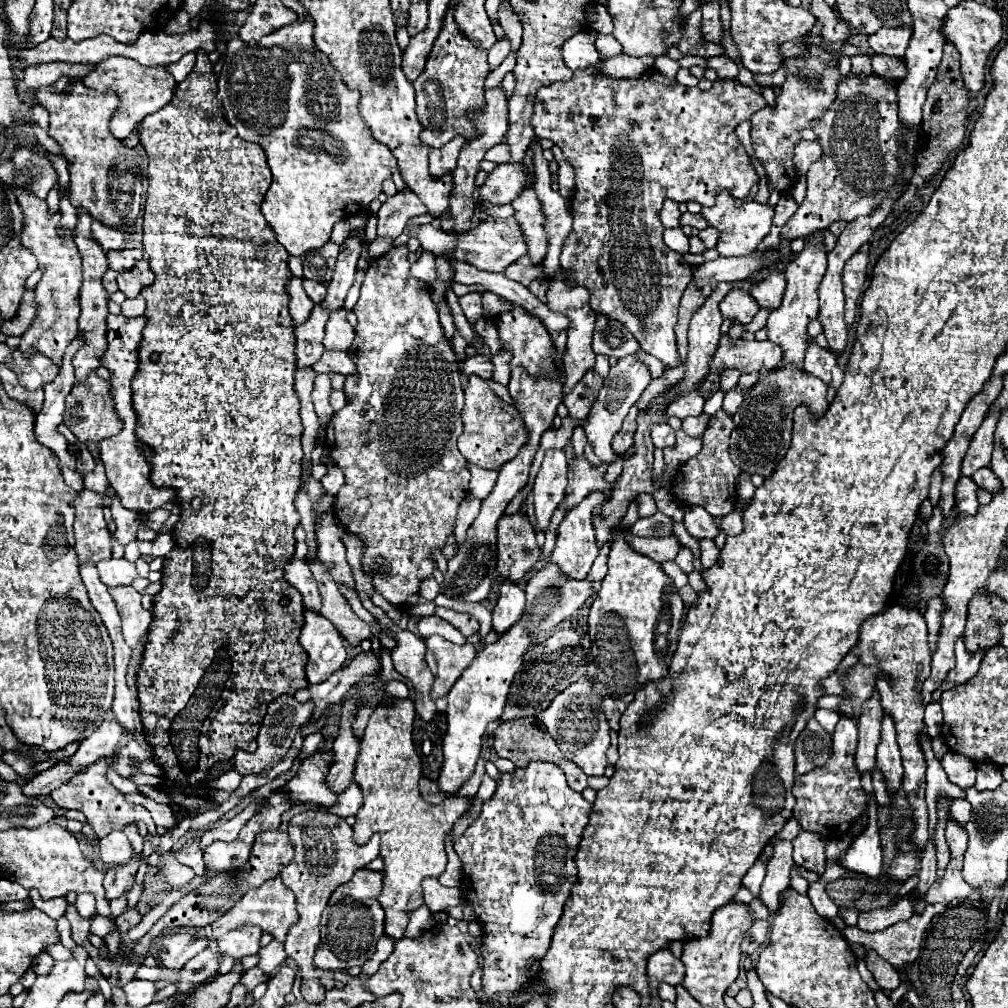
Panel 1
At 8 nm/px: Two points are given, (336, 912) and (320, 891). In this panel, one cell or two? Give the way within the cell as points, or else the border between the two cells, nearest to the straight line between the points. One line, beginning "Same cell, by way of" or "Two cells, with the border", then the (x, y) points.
Two cells, with the border (317, 947), (320, 943), (320, 920), (323, 911), (326, 909), (330, 898), (333, 897), (334, 892), (341, 885), (351, 881), (356, 873)

